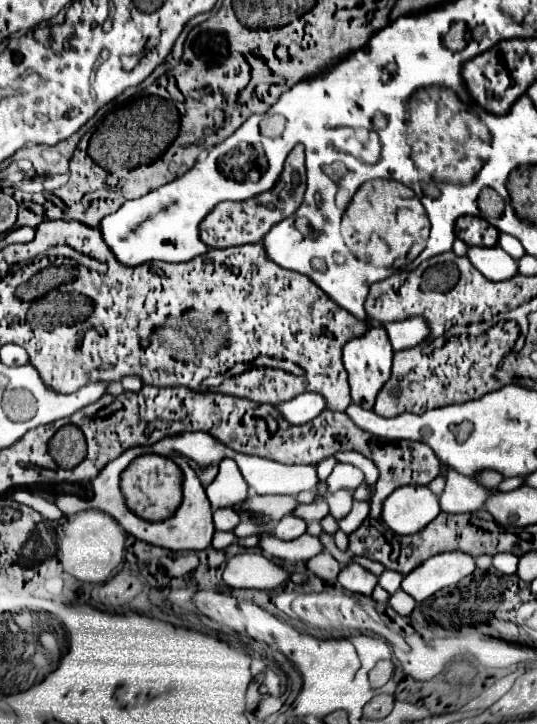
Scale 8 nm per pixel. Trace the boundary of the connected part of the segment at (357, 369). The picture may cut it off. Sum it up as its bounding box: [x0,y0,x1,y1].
[343,326,393,410]

